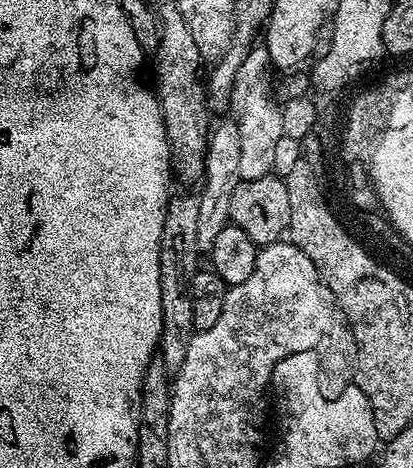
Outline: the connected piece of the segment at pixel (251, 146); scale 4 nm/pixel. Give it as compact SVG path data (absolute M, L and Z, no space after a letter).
M256 45L245 55L242 65L236 74L236 80L232 86L231 118L238 129L238 169L241 179L257 179L273 174L274 152L282 133L281 104L274 94L274 68L268 51L262 45Z

